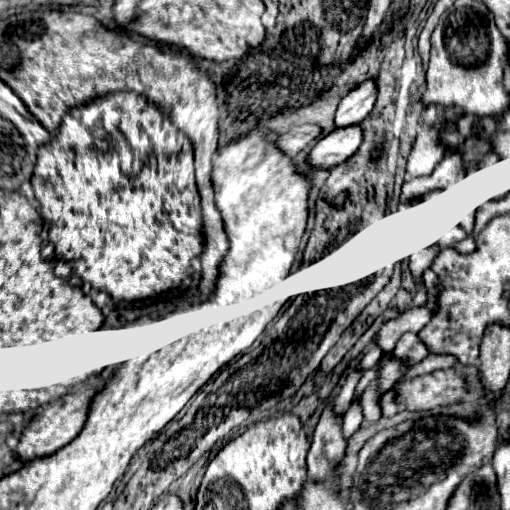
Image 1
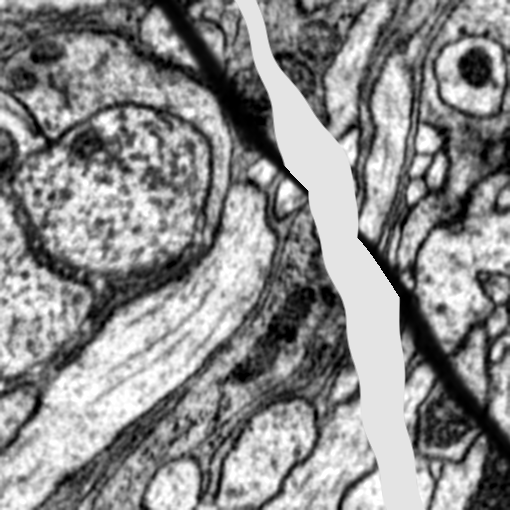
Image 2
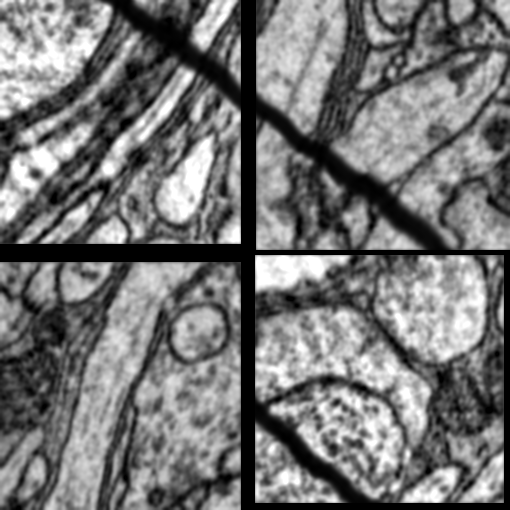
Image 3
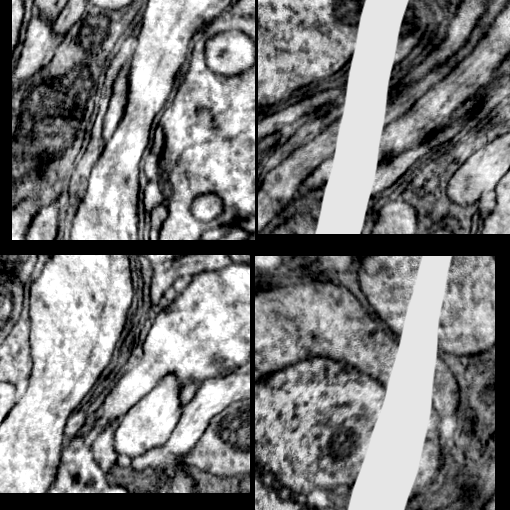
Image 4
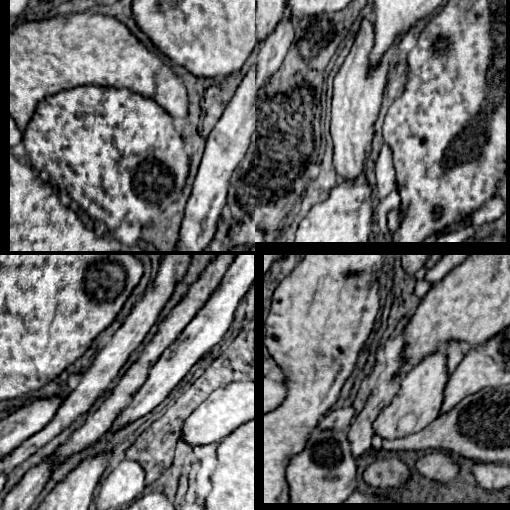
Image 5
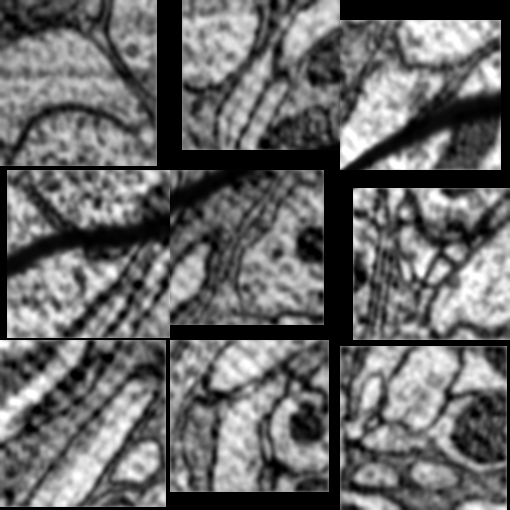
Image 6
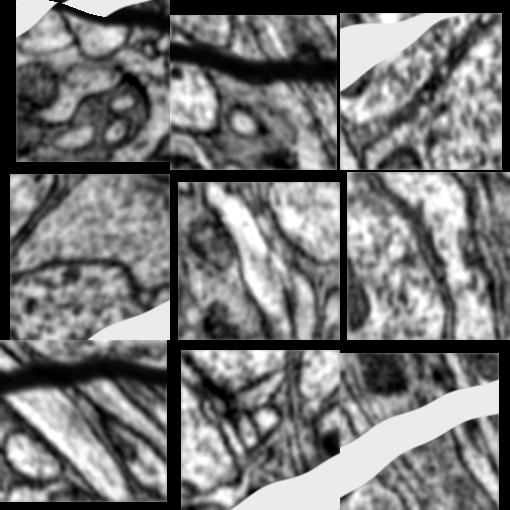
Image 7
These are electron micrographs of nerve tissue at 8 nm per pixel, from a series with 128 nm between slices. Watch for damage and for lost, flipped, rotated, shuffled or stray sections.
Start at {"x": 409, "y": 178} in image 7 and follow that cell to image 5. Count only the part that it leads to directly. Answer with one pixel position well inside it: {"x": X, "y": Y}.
{"x": 358, "y": 90}

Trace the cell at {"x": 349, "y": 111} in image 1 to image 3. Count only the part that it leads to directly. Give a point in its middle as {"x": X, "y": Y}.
{"x": 35, "y": 478}

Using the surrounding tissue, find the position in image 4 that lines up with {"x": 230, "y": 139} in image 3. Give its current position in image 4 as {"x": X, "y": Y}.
{"x": 11, "y": 406}

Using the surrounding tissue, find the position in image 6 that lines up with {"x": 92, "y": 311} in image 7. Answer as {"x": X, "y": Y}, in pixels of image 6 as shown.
{"x": 55, "y": 153}

